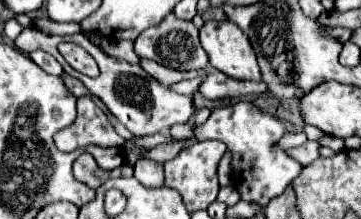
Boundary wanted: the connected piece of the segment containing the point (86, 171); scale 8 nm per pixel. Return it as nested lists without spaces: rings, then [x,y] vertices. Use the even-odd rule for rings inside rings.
[[[84,153],[76,163],[74,163],[74,177],[86,185],[90,185],[92,189],[98,189],[106,179],[110,177],[132,177],[132,175],[112,175],[112,171],[100,171],[98,165],[94,163],[94,159]]]

